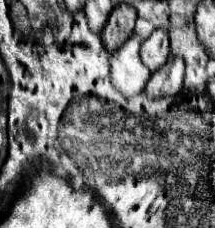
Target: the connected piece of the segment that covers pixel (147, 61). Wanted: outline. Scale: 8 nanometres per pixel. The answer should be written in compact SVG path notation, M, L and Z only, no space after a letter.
M155 29L151 37L141 43L139 57L149 71L161 69L169 57L169 35L165 35L161 29Z

